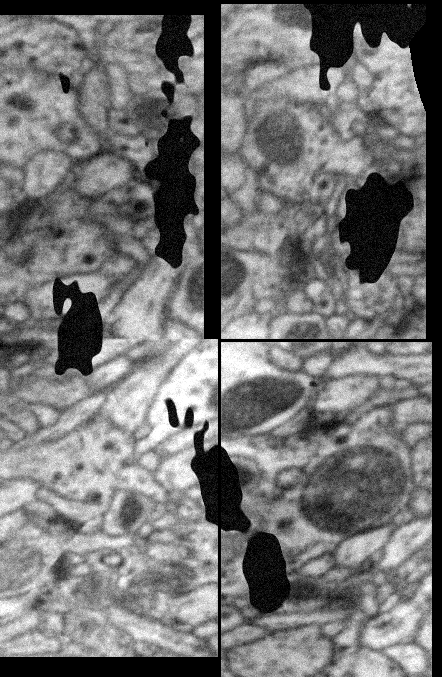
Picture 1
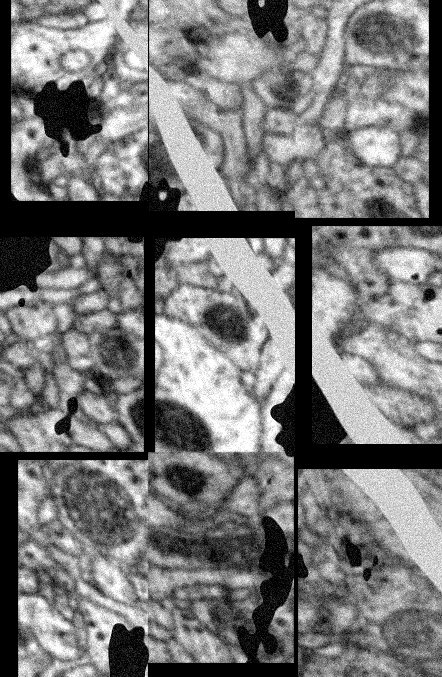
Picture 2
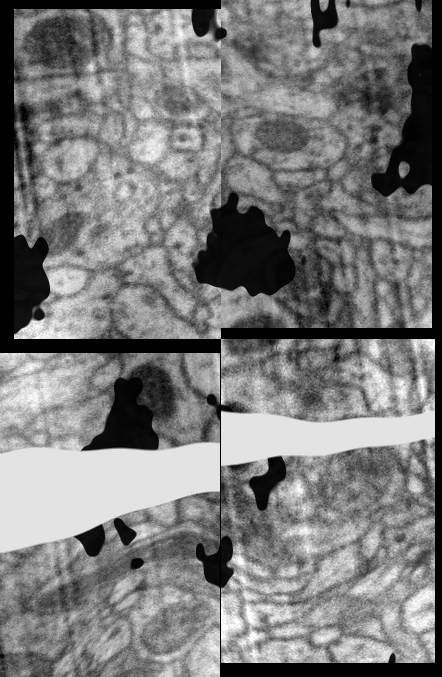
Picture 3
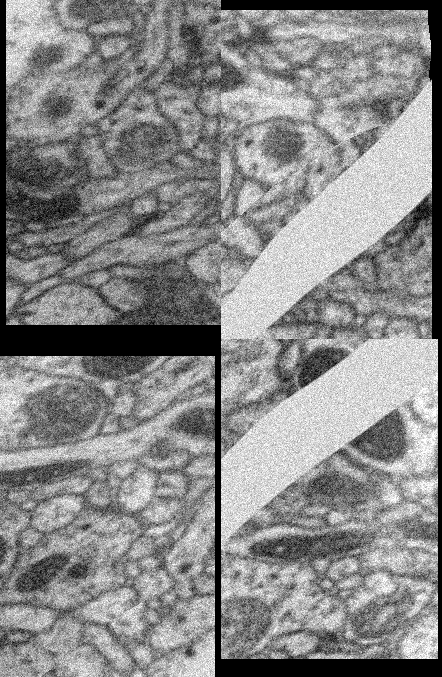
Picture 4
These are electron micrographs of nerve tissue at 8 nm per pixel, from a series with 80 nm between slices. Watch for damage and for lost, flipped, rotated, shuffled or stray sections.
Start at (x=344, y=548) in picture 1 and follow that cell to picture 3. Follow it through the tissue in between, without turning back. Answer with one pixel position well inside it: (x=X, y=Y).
(x=339, y=568)

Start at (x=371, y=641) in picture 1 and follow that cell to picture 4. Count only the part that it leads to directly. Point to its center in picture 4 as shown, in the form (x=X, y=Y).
(x=211, y=264)

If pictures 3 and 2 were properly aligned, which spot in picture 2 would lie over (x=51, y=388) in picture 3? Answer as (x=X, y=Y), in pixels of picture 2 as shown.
(x=409, y=374)

